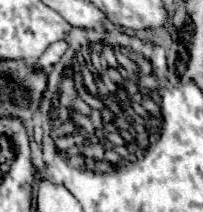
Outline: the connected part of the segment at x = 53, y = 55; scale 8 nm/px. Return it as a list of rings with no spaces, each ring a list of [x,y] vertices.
[[[63,40],[51,44],[51,48],[47,48],[47,52],[39,58],[35,70],[41,70],[41,72],[49,70],[49,66],[53,66],[53,64],[59,60],[59,56],[63,54],[63,48],[67,48],[67,44],[63,44]]]

